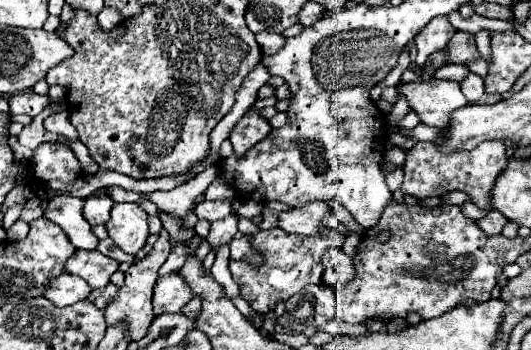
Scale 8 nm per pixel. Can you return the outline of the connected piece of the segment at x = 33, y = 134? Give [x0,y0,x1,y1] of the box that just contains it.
[19,100,68,152]

